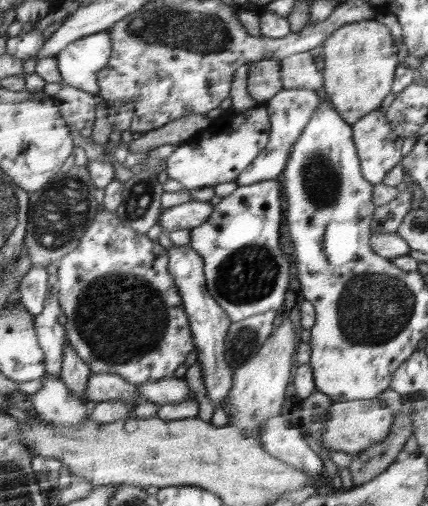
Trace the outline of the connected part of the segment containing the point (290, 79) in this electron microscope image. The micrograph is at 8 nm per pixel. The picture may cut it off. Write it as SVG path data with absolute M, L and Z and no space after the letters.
M309 52L293 54L280 61L280 76L283 89L319 89L324 85L324 75Z

